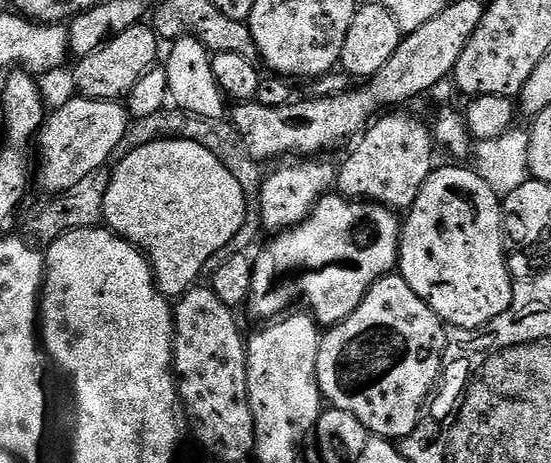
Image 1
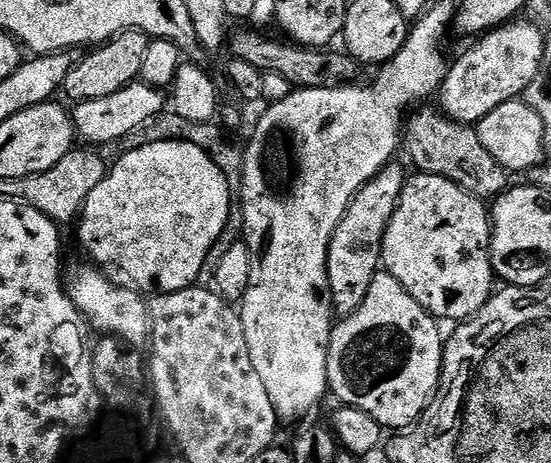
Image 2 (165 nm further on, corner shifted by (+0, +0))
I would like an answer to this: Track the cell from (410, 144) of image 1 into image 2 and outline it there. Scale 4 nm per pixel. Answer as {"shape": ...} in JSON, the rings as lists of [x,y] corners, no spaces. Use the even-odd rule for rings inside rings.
{"shape":[[[399,162],[387,164],[362,186],[362,190],[358,190],[358,194],[354,194],[346,214],[342,214],[342,222],[338,222],[328,247],[328,295],[337,317],[356,313],[376,273],[381,271],[382,242],[390,226],[390,218],[394,218],[394,210],[402,198],[405,183],[406,171],[403,166]]]}

